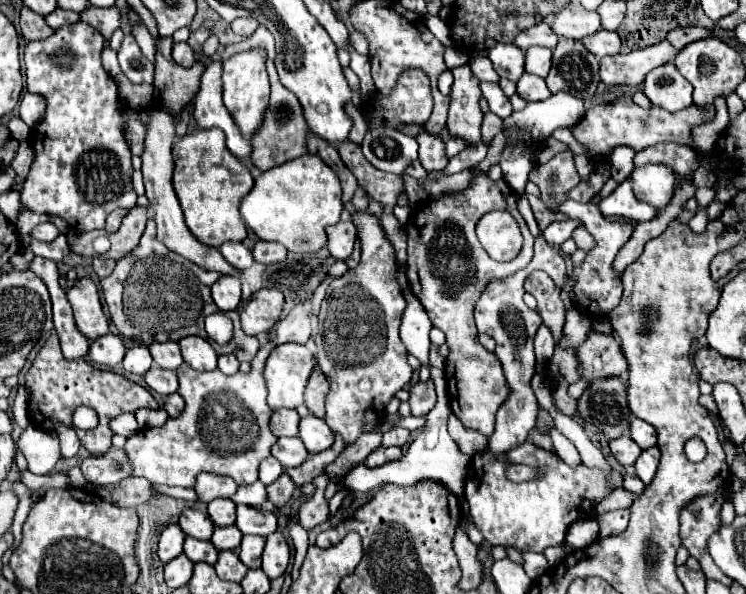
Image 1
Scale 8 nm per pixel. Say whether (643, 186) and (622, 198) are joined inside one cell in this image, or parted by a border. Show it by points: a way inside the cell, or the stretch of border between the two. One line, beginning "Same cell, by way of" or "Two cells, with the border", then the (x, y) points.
Two cells, with the border (631, 176), (633, 181), (634, 197), (636, 197), (638, 201), (646, 202), (648, 205), (651, 205), (651, 208), (654, 208), (657, 214)

